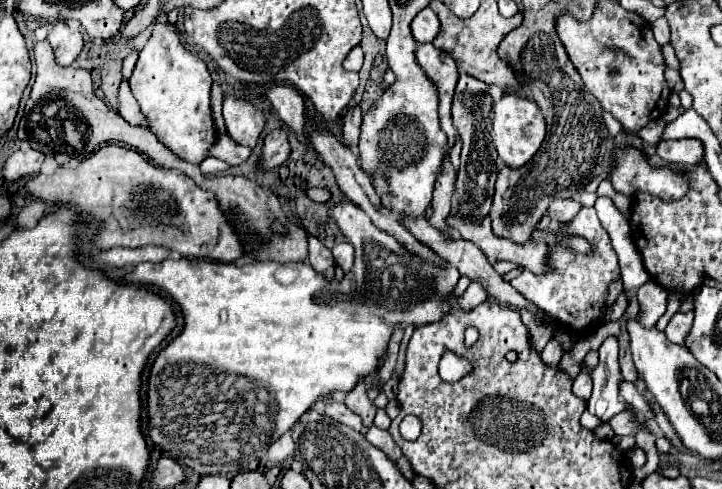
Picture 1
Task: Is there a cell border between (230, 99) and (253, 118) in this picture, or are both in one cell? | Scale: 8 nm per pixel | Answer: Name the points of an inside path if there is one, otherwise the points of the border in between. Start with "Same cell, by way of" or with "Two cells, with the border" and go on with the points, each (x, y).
Same cell, by way of (239, 112)

